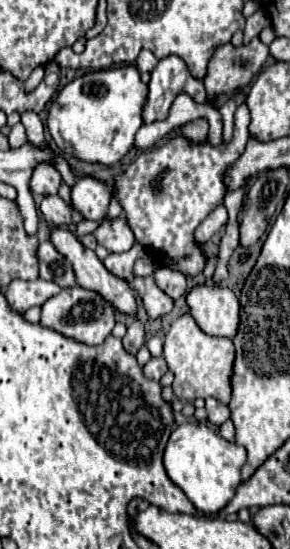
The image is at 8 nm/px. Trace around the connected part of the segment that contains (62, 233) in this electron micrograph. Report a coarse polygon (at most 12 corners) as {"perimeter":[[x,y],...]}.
{"perimeter":[[66,227],[52,245],[72,263],[76,283],[124,313],[136,311],[128,281],[114,277]]}

